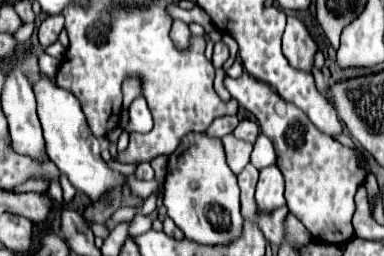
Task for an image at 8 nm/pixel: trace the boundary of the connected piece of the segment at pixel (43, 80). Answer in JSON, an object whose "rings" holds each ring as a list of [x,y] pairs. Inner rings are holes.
{"rings":[[[41,75],[35,83],[31,83],[31,87],[37,97],[37,115],[43,125],[43,137],[47,143],[49,159],[57,165],[57,169],[61,173],[65,173],[69,177],[71,185],[77,191],[83,191],[89,199],[99,199],[105,193],[105,189],[123,185],[123,199],[129,199],[131,205],[139,205],[143,199],[131,197],[125,181],[121,181],[119,175],[115,171],[111,171],[107,167],[107,163],[101,159],[99,139],[91,133],[77,97],[73,93],[57,87],[55,81],[49,79],[47,75]]]}

